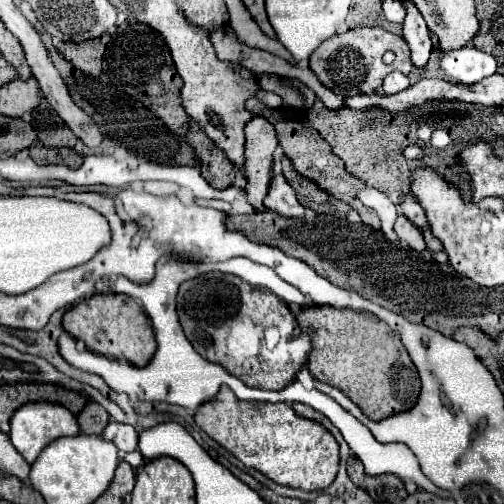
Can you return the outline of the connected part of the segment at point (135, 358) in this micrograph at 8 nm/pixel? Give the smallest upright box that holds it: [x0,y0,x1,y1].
[62,293,156,367]

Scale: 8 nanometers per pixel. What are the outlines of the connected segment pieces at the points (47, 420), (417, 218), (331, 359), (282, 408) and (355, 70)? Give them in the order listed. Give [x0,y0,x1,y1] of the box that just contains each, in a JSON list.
[[10,401,78,463],[400,195,426,227],[296,307,420,419],[194,385,340,491],[310,27,412,97]]

